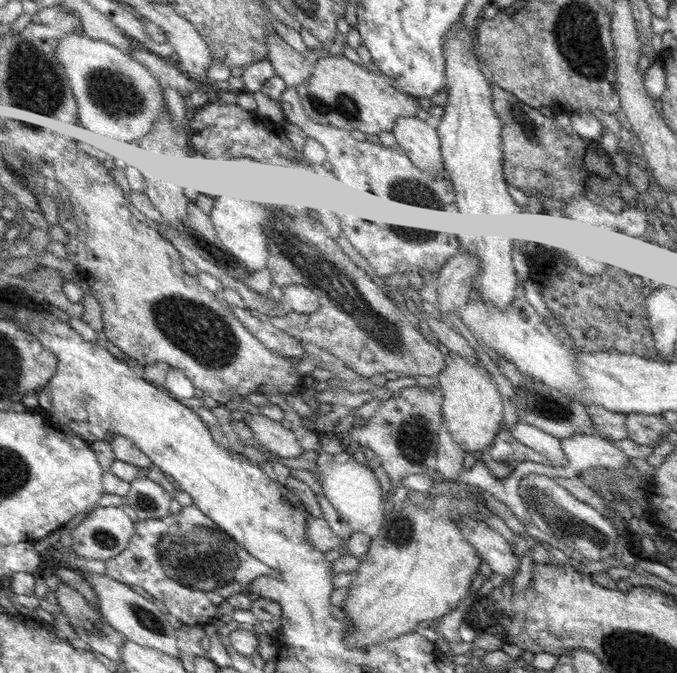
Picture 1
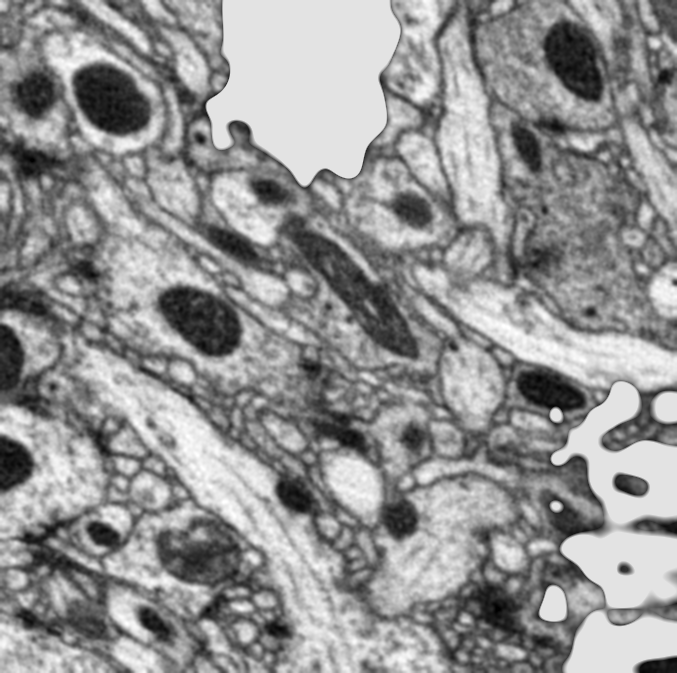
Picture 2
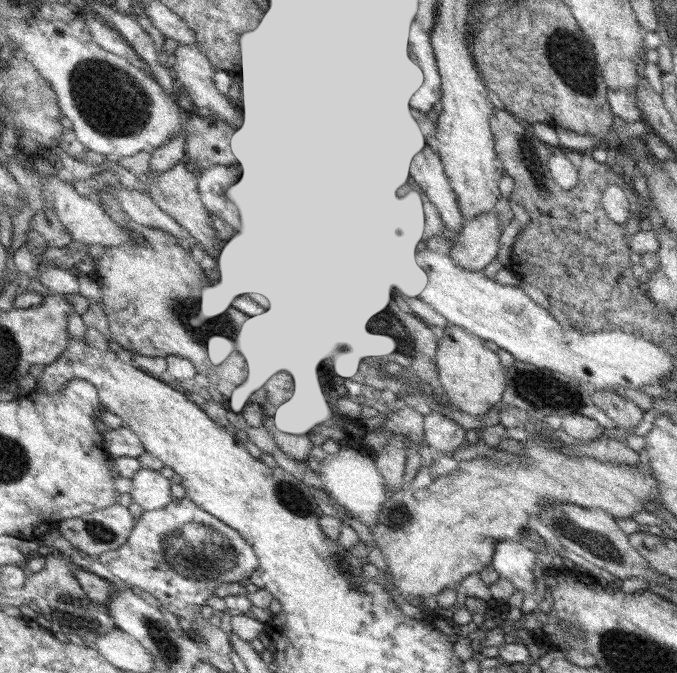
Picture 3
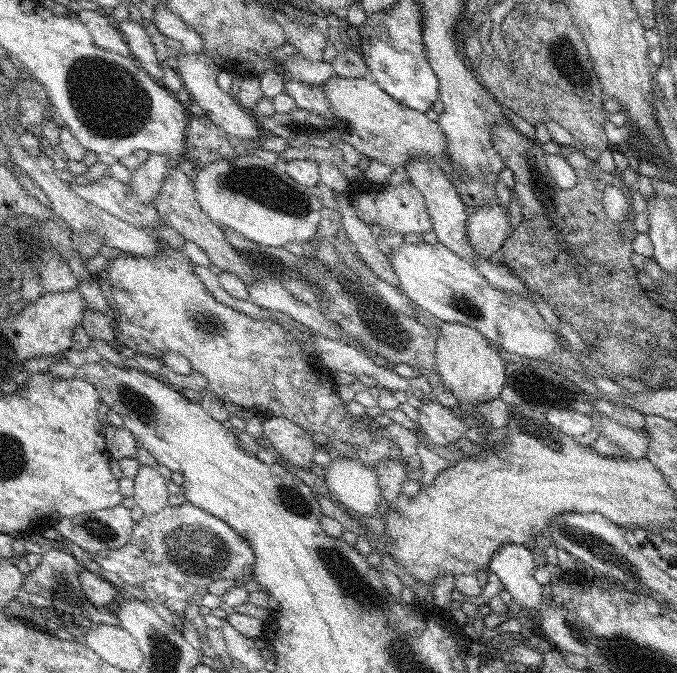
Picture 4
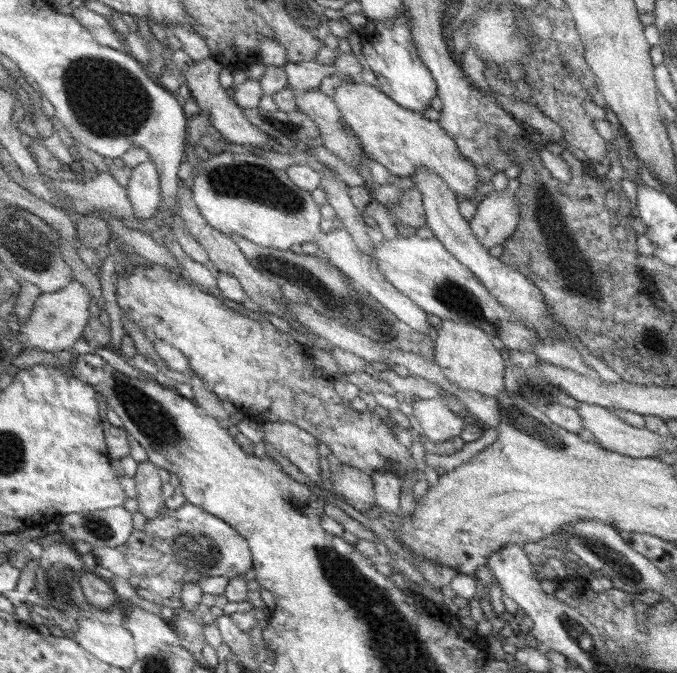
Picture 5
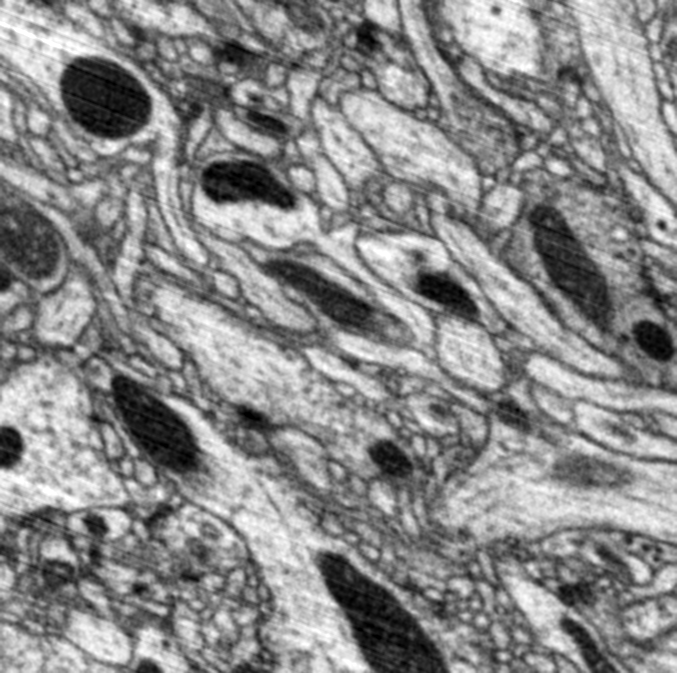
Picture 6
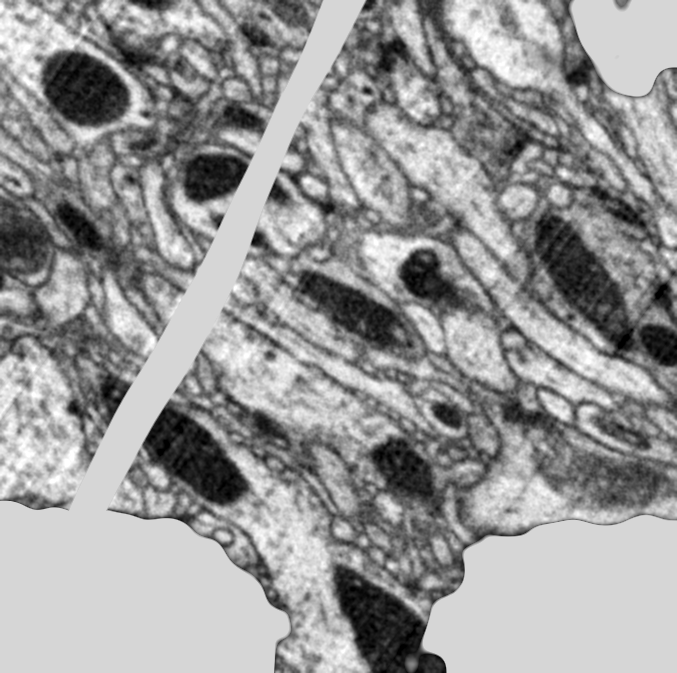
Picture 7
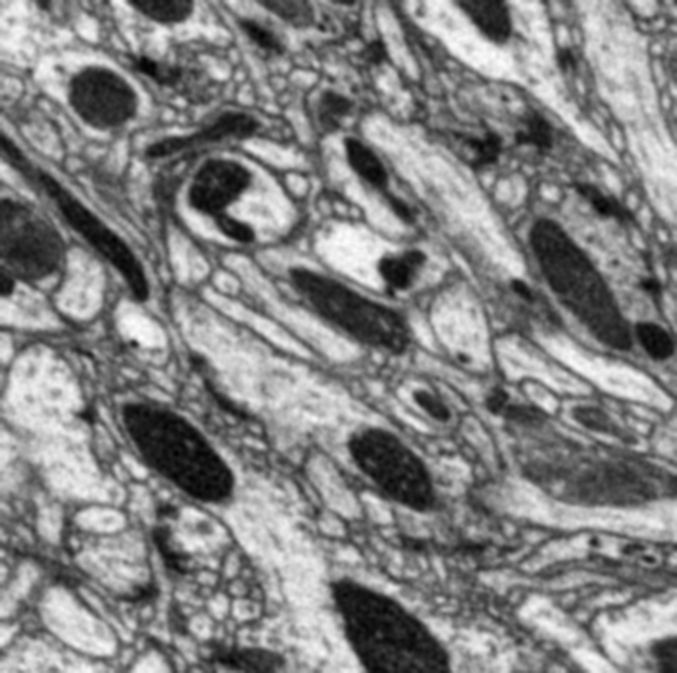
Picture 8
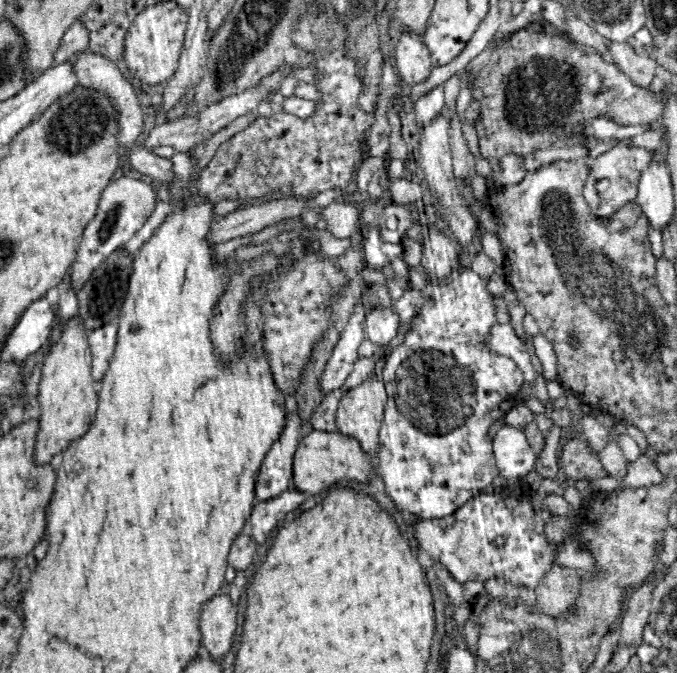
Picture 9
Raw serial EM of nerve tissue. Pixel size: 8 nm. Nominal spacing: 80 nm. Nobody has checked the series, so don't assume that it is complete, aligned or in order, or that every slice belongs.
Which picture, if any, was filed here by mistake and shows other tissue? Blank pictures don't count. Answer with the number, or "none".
9

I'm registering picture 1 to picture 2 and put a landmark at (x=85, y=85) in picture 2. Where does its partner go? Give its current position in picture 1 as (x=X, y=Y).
(x=86, y=80)

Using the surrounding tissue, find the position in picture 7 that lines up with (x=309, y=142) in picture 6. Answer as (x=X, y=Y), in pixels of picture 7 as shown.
(x=323, y=148)

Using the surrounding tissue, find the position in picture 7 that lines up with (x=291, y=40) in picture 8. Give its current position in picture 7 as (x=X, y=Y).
(x=281, y=35)

